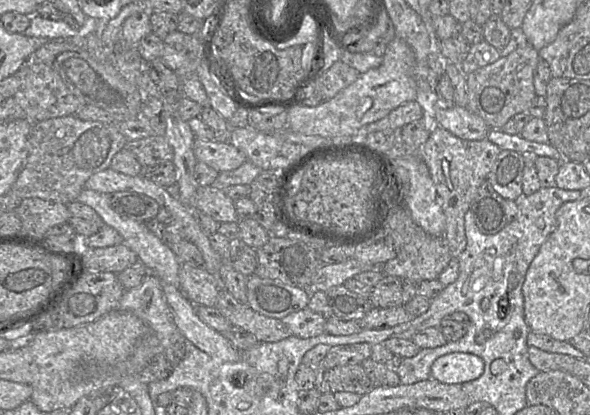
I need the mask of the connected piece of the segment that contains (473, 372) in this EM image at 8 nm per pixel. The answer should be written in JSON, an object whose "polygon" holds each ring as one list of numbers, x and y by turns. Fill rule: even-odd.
{"polygon":[[449,353,437,358,431,366,431,378,452,385,476,380,483,372,484,361,470,353]]}

